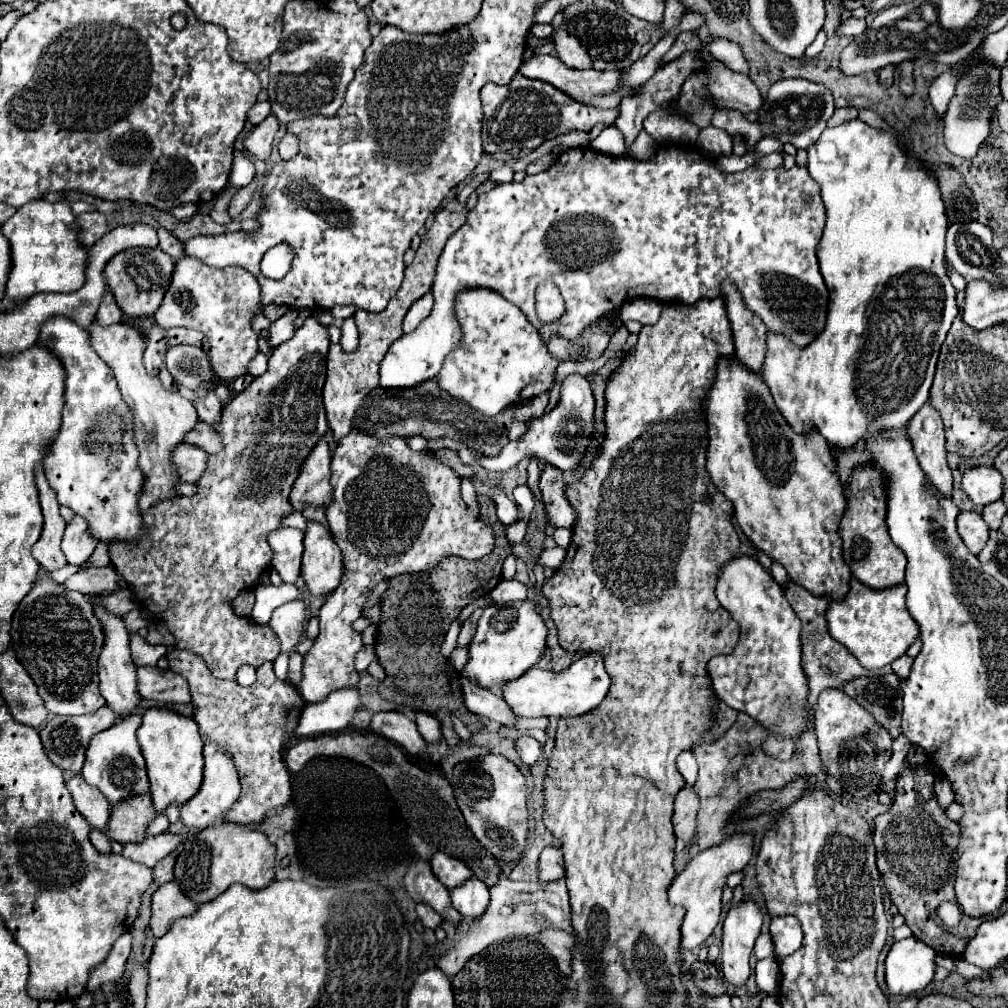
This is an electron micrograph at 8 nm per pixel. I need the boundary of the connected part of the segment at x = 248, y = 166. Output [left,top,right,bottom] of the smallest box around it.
[231,150,255,186]

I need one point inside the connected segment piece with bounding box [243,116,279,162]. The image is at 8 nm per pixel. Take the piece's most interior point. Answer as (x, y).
(259, 141)

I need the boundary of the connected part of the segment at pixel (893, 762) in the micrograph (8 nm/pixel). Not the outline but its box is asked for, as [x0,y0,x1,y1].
[881,733,912,781]

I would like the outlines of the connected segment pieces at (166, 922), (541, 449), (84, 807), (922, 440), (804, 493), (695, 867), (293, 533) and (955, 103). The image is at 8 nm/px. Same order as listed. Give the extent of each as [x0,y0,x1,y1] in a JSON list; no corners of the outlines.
[[149,882,197,938],[479,374,595,472],[67,774,111,830],[907,402,951,496],[703,358,851,598],[669,834,753,950],[269,528,303,584],[943,64,1001,158]]

